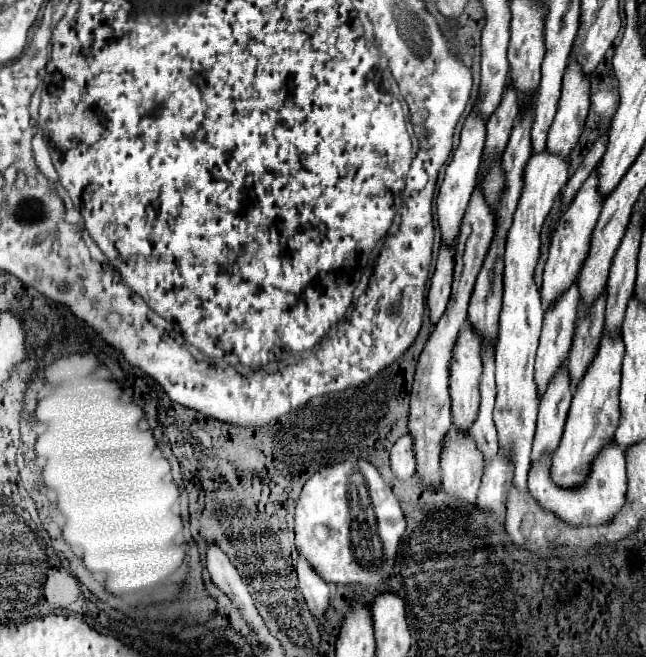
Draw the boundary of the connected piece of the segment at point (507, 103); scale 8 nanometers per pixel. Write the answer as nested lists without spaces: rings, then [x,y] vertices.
[[[508,82],[504,92],[502,92],[502,104],[494,110],[494,116],[490,116],[490,120],[486,124],[488,136],[486,136],[482,162],[504,152],[504,148],[508,144],[508,138],[510,138],[510,130],[514,126],[514,120],[516,120],[518,112],[520,112],[520,108],[518,108],[518,92],[514,92],[510,88],[510,82]]]

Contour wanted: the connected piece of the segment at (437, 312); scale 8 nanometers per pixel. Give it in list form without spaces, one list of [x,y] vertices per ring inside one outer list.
[[[440,246],[440,256],[436,264],[436,272],[432,276],[432,286],[428,290],[428,310],[430,310],[430,324],[436,326],[446,310],[450,298],[450,284],[454,272],[454,252]]]

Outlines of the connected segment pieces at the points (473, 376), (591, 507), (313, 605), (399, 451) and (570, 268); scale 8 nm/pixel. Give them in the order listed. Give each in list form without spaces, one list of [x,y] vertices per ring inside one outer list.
[[[472,330],[460,332],[450,366],[450,396],[452,396],[452,424],[454,428],[470,430],[474,416],[478,416],[478,384],[482,374],[482,340]]]
[[[616,442],[610,444],[592,464],[590,476],[586,484],[578,490],[562,490],[550,480],[550,460],[544,458],[540,466],[530,468],[528,474],[528,488],[534,500],[546,508],[546,512],[554,514],[558,520],[570,524],[570,526],[606,526],[610,524],[616,514],[622,510],[626,502],[626,490],[628,490],[628,480],[626,480],[626,462],[624,462],[624,452],[616,446]]]
[[[298,558],[298,586],[306,598],[312,616],[316,620],[322,620],[330,606],[330,586],[308,566],[304,558]]]
[[[402,436],[390,452],[390,468],[392,474],[400,480],[406,482],[410,476],[414,476],[414,452],[412,452],[412,438],[410,436]]]
[[[592,172],[592,176],[578,190],[578,194],[574,196],[574,202],[570,204],[570,208],[564,212],[564,216],[560,218],[560,222],[556,226],[556,232],[554,232],[552,244],[550,244],[548,262],[544,266],[544,282],[540,288],[544,310],[552,308],[554,302],[558,300],[558,296],[574,284],[574,280],[578,278],[578,272],[586,260],[586,248],[590,246],[590,232],[594,230],[594,224],[598,220],[598,212],[602,210],[602,200],[598,196],[596,186],[598,186],[596,172]]]

